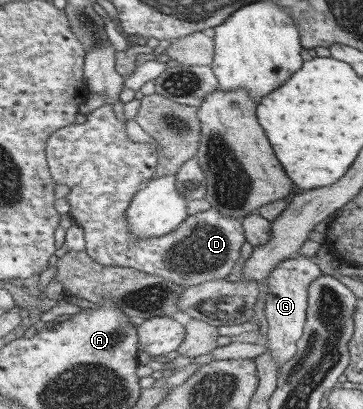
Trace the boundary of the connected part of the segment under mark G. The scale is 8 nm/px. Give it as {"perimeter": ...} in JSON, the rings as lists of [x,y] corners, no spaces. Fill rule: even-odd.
{"perimeter":[[[296,253],[276,266],[265,279],[267,294],[263,314],[267,321],[267,333],[262,342],[265,344],[267,355],[279,366],[294,357],[298,339],[302,337],[302,331],[305,329],[307,290],[310,283],[320,275],[321,271],[313,258]]]}

